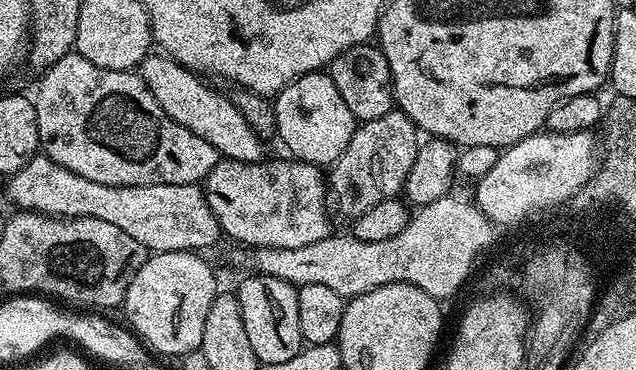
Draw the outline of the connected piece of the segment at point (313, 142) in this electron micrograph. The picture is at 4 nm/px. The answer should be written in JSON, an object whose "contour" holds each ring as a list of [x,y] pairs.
{"contour":[[[325,72],[305,74],[296,78],[290,86],[284,86],[275,96],[273,111],[277,121],[276,137],[281,137],[282,144],[290,150],[288,153],[296,161],[312,162],[322,168],[337,161],[359,125],[351,108],[343,104],[339,88],[335,88]]]}

